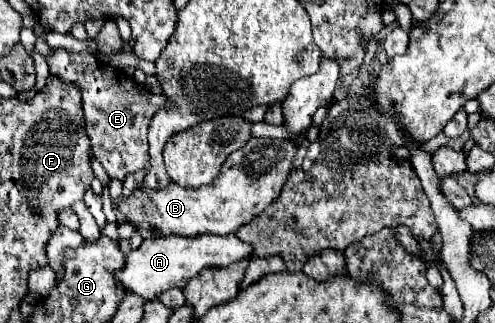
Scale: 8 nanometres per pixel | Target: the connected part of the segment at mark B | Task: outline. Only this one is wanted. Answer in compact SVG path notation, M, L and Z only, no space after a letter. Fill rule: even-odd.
M251 138L243 148L225 160L219 176L209 186L197 190L169 184L161 190L137 188L129 198L119 198L117 208L123 212L125 220L137 228L143 238L149 238L151 232L169 236L201 236L201 234L219 234L227 236L237 232L243 224L259 216L281 192L289 170L293 168L297 148L289 148L285 140L271 138ZM243 166L249 166L249 174Z

